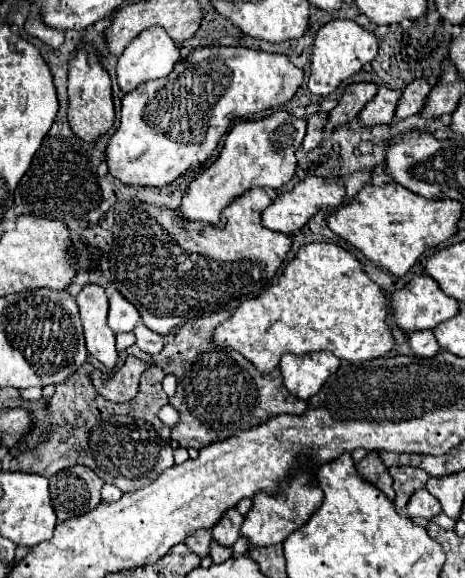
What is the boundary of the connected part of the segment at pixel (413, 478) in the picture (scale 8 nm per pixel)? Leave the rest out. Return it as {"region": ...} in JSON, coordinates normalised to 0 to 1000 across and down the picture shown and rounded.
{"region":[[[843,806],[839,824],[847,827],[847,848],[852,848],[847,875],[856,886],[869,886],[882,858],[895,848],[912,844],[916,830],[925,827],[908,810],[886,810],[886,806]]]}

